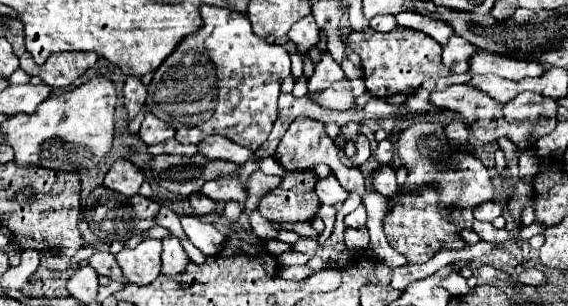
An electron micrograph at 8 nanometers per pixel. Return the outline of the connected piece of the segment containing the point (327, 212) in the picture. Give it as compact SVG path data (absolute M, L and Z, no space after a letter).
M321 206L317 213L317 216L320 217L325 224L325 229L319 235L318 245L324 245L326 240L330 237L333 231L336 211L332 206Z

